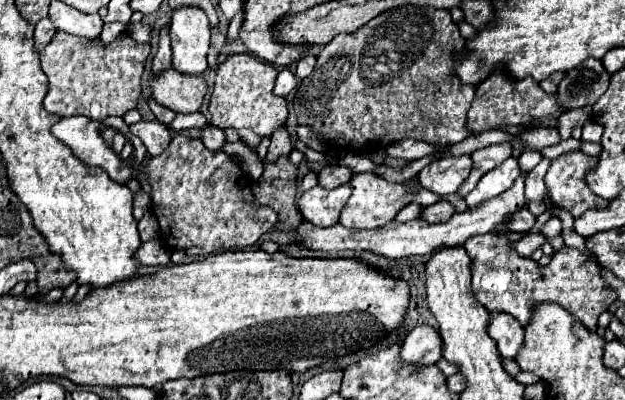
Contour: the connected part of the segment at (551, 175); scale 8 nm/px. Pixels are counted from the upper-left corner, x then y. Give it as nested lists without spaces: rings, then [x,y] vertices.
[[[581,151],[565,153],[555,159],[545,175],[547,195],[559,207],[569,211],[575,219],[589,209],[601,209],[609,201],[597,197],[589,185],[587,175],[597,167],[597,159]]]

